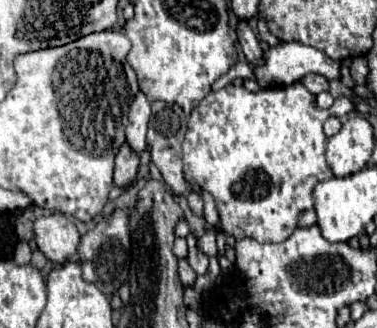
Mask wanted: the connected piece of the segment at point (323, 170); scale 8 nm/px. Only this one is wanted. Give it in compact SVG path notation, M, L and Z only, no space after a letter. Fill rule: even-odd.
M229 83L219 91L207 93L205 99L189 115L189 125L183 141L185 181L189 185L197 183L201 189L213 195L221 217L221 229L227 235L233 235L235 239L253 237L259 243L281 243L293 233L301 213L313 207L315 185L333 175L325 161L327 137L323 133L323 123L327 117L343 117L354 110L354 104L345 96L335 99L329 109L315 107L313 95L301 83L293 83L283 89L263 89L259 93L251 93L243 85L239 87ZM219 155L223 155L223 169L221 165L215 165L213 159L207 159Z

